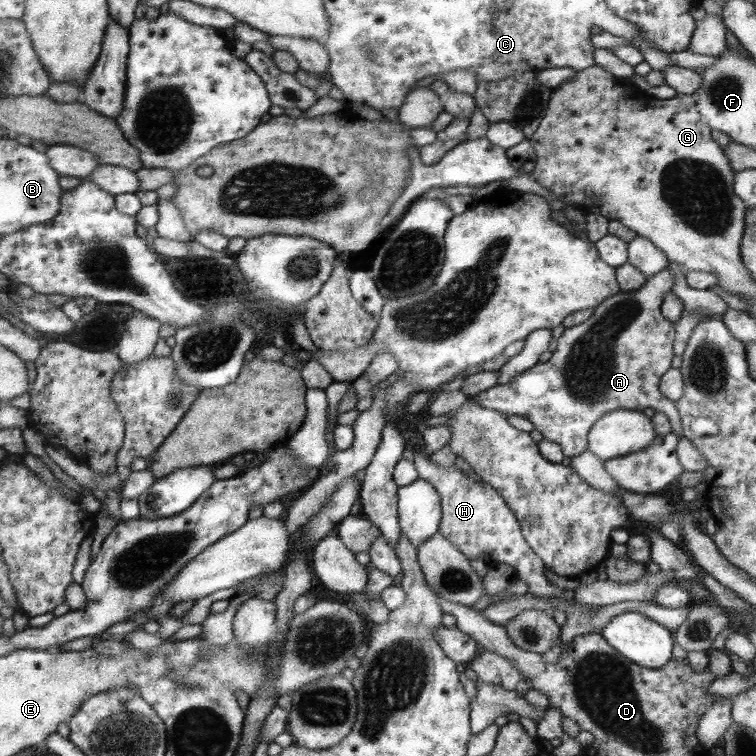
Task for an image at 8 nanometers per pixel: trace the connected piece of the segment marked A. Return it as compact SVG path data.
M665 267L659 272L656 272L648 277L646 279L646 283L643 284L641 288L638 288L635 291L627 292L620 290L613 296L607 297L602 303L599 303L598 306L592 310L592 313L585 322L571 328L563 329L560 337L557 339L556 351L551 354L551 357L547 360L547 362L538 362L535 366L529 368L529 370L520 372L520 374L514 379L509 379L508 383L497 383L495 386L492 386L491 388L471 397L474 397L474 400L476 400L476 403L479 406L488 408L489 410L494 410L499 414L505 414L508 418L512 414L524 416L529 422L531 422L533 428L541 433L543 439L558 444L562 448L563 456L568 457L577 456L586 450L586 447L588 446L586 436L589 434L590 428L595 422L601 419L606 412L614 411L615 409L637 409L642 411L644 408L652 408L657 412L663 412L663 414L665 414L668 418L672 434L674 434L676 438L682 438L682 420L680 419L680 414L676 408L676 404L667 400L667 398L665 398L658 389L659 377L669 370L671 358L673 358L672 347L674 341L674 327L661 313L664 296L666 296L668 292L672 292L672 288L674 288L674 274L669 267Z

